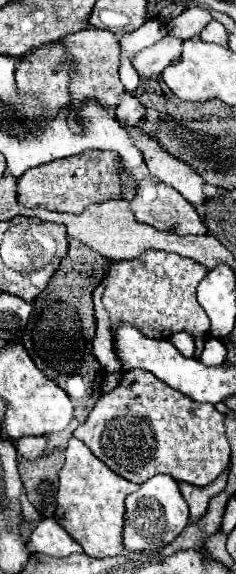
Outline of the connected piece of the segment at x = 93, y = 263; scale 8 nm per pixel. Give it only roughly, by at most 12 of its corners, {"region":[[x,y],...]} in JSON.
{"region":[[77,239],[33,301],[23,345],[85,421],[107,371],[89,283]]}

